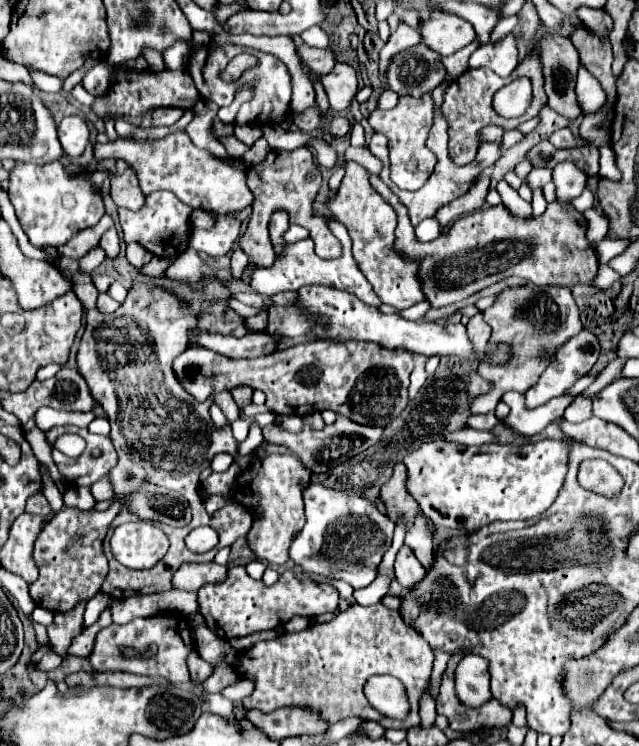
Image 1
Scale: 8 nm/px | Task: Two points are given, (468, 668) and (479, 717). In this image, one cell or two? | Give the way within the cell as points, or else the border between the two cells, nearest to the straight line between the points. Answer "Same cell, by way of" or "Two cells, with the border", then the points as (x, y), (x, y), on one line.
Two cells, with the border (465, 654), (456, 667), (455, 672), (455, 686), (458, 699), (461, 701), (461, 704), (469, 708), (480, 708), (492, 699)

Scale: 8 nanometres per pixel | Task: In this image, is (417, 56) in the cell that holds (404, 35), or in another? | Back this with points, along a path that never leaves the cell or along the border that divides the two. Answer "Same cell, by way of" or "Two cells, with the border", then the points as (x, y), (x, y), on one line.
Two cells, with the border (382, 77), (389, 67), (389, 62), (391, 62), (393, 56), (397, 55), (397, 52), (404, 51), (405, 48), (413, 47), (422, 41)

